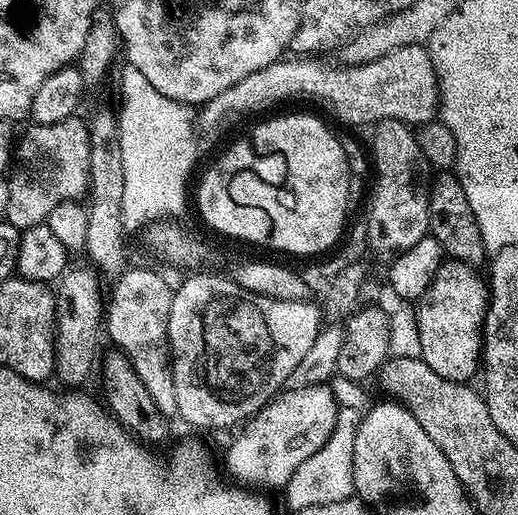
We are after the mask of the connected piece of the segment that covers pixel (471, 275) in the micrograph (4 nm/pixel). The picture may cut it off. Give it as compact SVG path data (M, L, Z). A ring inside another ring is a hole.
M446 259L438 267L438 275L434 275L434 283L425 291L415 306L416 318L418 319L418 343L420 344L420 357L442 379L451 381L471 382L472 376L477 376L482 365L482 334L484 331L484 317L488 313L488 302L490 300L490 289L479 277L473 266Z

